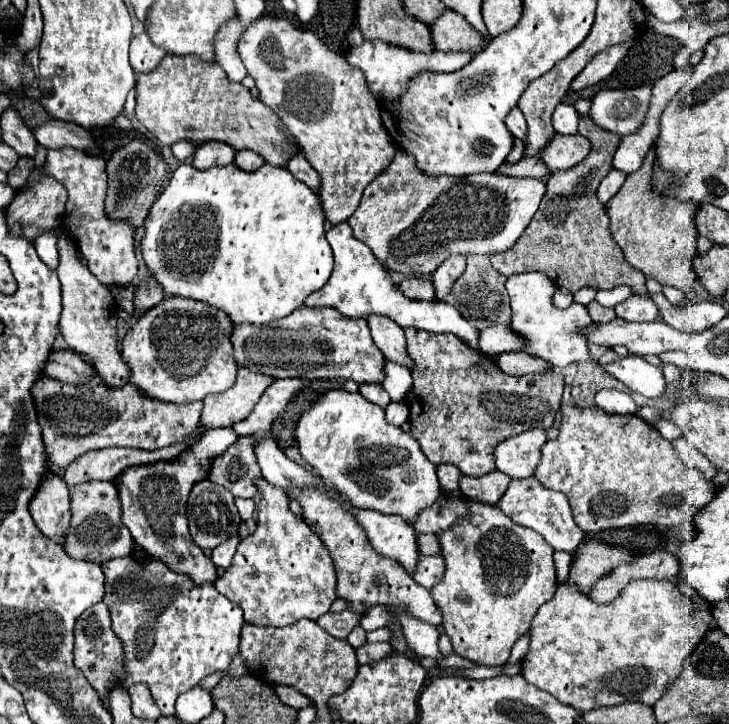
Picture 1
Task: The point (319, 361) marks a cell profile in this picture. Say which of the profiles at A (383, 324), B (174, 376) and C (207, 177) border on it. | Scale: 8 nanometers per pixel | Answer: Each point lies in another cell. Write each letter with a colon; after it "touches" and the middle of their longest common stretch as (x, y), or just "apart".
A: touches (372, 338)
B: touches (231, 346)
C: touches (268, 322)

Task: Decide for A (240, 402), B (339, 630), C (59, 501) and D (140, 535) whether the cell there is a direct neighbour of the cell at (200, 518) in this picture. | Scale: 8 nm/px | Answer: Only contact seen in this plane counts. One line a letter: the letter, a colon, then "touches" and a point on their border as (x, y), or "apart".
A: apart
B: apart
C: apart
D: touches (187, 517)

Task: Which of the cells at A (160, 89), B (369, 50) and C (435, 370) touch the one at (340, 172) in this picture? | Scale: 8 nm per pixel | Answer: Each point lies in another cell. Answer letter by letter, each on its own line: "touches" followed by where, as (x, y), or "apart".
A: touches (280, 121)
B: touches (363, 74)
C: apart

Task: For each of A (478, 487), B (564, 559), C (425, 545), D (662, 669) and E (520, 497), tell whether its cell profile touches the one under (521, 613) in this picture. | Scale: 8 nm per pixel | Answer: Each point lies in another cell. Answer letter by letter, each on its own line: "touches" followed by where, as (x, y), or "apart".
A: touches (482, 501)
B: touches (555, 567)
C: touches (438, 544)
D: touches (540, 606)
E: touches (525, 526)

